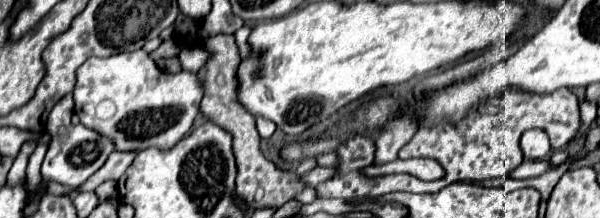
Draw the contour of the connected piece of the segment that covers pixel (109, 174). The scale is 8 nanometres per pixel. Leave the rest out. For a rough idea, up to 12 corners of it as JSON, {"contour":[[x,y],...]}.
{"contour":[[111,152],[107,162],[81,186],[69,192],[75,198],[91,192],[105,180],[119,180],[135,154]]}

